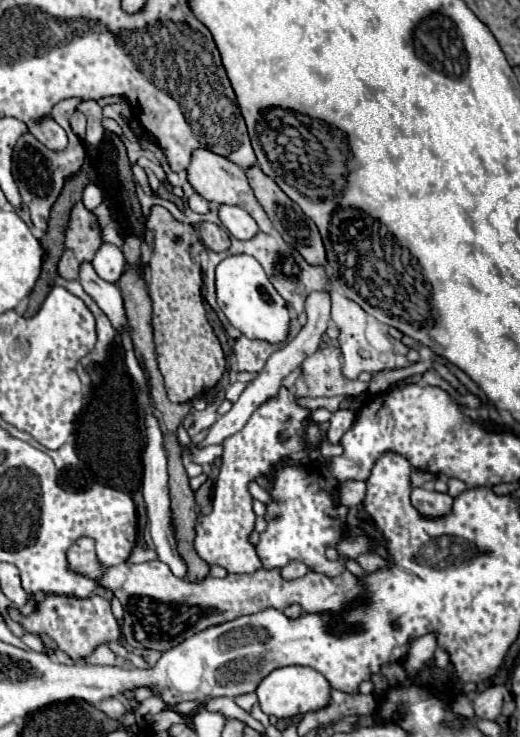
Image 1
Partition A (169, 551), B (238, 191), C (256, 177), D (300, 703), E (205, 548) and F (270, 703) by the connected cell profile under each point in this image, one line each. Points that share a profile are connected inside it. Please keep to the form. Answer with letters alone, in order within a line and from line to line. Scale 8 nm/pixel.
A
B
C
D F
E

